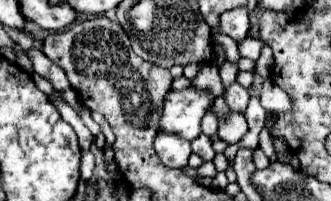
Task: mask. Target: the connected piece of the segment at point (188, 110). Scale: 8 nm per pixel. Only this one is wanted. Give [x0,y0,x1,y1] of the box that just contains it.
[158,88,212,140]

